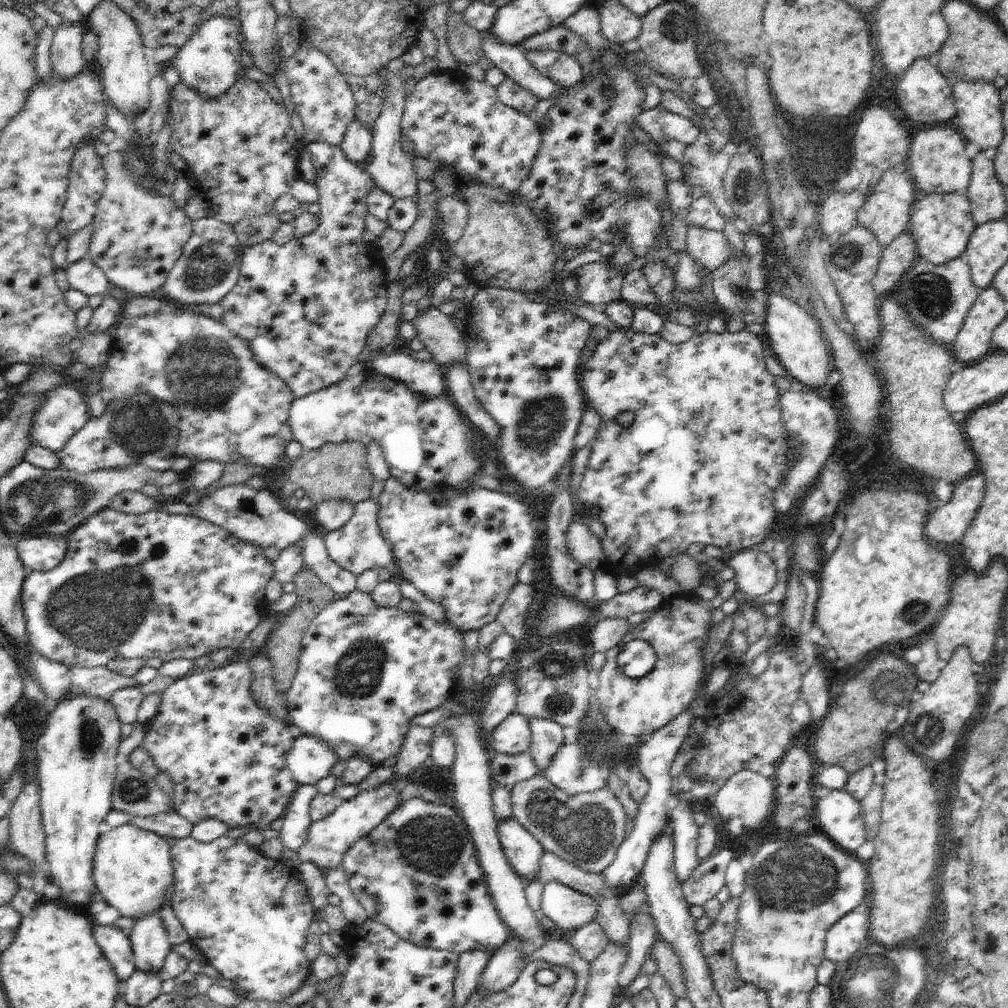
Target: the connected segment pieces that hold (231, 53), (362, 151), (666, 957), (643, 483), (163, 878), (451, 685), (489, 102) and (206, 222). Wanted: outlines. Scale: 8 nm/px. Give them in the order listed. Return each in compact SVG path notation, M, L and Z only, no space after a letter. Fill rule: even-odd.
M215 16L199 26L199 30L177 50L169 64L179 72L183 84L197 90L203 100L213 100L223 96L243 74L243 66L239 64L243 52L249 54L239 16L235 18Z
M353 120L345 134L339 140L339 148L343 150L343 154L347 156L349 162L357 164L359 168L365 168L365 158L371 156L371 140L373 140L373 132L369 128L365 128L359 120Z
M655 934L655 942L653 942L649 952L651 952L649 958L653 958L655 964L657 964L657 972L671 984L671 990L673 990L675 998L685 1000L687 998L687 988L683 986L679 956L657 934Z
M631 328L629 330L615 330L611 334L607 334L607 338L603 342L599 342L593 350L593 354L589 356L589 360L583 364L583 372L581 372L581 388L585 394L585 404L591 410L597 410L597 414L601 416L601 424L597 430L597 436L593 438L591 446L591 456L587 460L585 472L583 472L583 480L579 484L577 490L577 498L583 502L585 508L597 508L599 510L599 522L603 522L605 526L605 534L603 538L599 538L601 548L605 552L605 562L603 562L603 570L611 572L613 578L619 576L635 576L637 570L645 568L645 566L659 566L659 562L667 556L681 556L685 554L689 544L701 542L703 546L711 544L721 548L727 556L737 554L741 550L747 548L755 548L757 544L761 544L767 538L767 532L775 528L775 508L773 508L773 494L775 488L779 486L781 478L789 472L789 468L795 464L795 448L789 444L789 436L783 428L781 422L781 408L779 408L779 392L775 386L775 376L771 376L765 370L765 346L759 342L759 338L755 334L749 334L747 330L731 334L731 332L723 332L723 334L713 334L713 332L703 332L699 336L691 336L687 342L675 346L665 342L659 334L649 336L649 334L637 334ZM619 412L635 412L635 420L631 422L631 426L623 428L619 426L615 420L615 416Z
M131 822L115 830L105 828L95 856L95 880L101 898L109 906L115 906L123 918L139 920L155 914L173 892L175 870L171 870L173 864L169 864L173 858L169 858L167 844L165 838L133 826Z
M351 592L349 596L341 596L335 602L327 604L327 608L323 608L309 624L307 632L301 638L301 650L299 650L299 666L297 672L293 676L291 688L287 692L285 698L285 708L289 714L289 724L295 724L303 736L315 736L319 740L323 740L339 760L351 760L351 758L365 758L371 762L373 768L381 768L385 760L393 758L403 742L407 732L411 730L411 718L425 714L429 710L439 708L445 700L451 700L453 692L455 692L455 684L459 678L459 664L463 662L463 632L459 628L455 628L451 622L437 622L433 618L427 618L419 612L415 614L407 614L403 612L399 606L397 608L381 608L375 604L375 600L371 598L371 594L363 594L363 592Z
M435 70L415 84L415 88L409 92L409 98L405 100L401 136L407 136L415 144L415 158L427 158L439 162L439 166L443 168L449 168L457 186L477 182L487 184L491 188L501 188L503 192L515 196L519 192L521 182L529 176L535 154L541 148L541 130L529 116L505 106L495 94L495 88L485 80L475 82L467 76L461 76L459 70Z
M201 218L195 222L191 240L185 244L185 250L173 270L169 272L167 282L159 288L163 294L161 300L167 302L167 314L179 312L181 306L189 304L219 304L235 286L239 278L239 262L245 252L245 246L235 238L233 226L223 224L217 218Z

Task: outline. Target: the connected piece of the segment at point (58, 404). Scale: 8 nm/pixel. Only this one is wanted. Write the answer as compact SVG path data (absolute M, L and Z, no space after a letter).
M63 384L59 388L55 388L53 392L49 392L45 404L39 408L33 428L31 428L31 440L33 446L45 446L57 454L63 452L63 448L67 448L67 444L79 434L83 432L83 428L91 422L93 412L91 406L85 398L83 392L79 392L79 388L75 388L75 384Z

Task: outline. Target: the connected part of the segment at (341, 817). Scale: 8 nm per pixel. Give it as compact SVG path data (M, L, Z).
M381 784L375 790L369 792L361 792L357 794L353 800L343 802L339 808L335 808L335 812L331 812L327 818L313 822L309 832L307 832L307 840L305 844L297 850L299 860L301 862L313 862L315 868L321 870L321 876L327 878L329 872L337 870L343 856L347 854L347 850L361 840L363 836L367 836L373 828L377 828L395 808L399 808L399 792L401 786L399 784Z

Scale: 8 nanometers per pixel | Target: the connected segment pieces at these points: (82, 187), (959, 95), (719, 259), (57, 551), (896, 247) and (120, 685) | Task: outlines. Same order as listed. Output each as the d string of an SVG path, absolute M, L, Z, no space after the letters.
M85 142L83 148L75 156L73 172L71 172L71 186L69 186L69 200L61 214L61 220L65 222L67 230L71 230L71 236L79 234L81 230L89 228L95 222L97 206L99 206L99 200L103 198L105 190L107 190L107 170L103 166L103 158L95 152L93 142Z
M957 82L953 84L953 98L955 98L955 118L947 124L955 128L955 132L963 134L963 140L969 144L977 144L979 150L997 148L1003 138L1003 102L999 90L995 90L993 82Z
M687 226L685 244L687 254L691 254L691 258L707 268L711 274L729 258L731 252L731 246L723 232L699 226Z
M23 538L17 546L29 572L51 572L59 568L69 552L69 538Z
M903 232L887 248L883 248L879 268L873 278L873 292L877 296L881 294L889 296L891 286L901 276L905 276L907 270L911 270L917 264L917 260L919 260L919 254L917 254L915 240L909 232Z
M75 666L71 668L73 674L73 684L79 692L91 696L91 698L99 698L109 702L119 690L125 688L137 688L139 680L137 678L127 678L123 674L117 674L113 670L105 668L83 668L83 666Z

